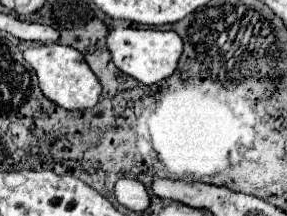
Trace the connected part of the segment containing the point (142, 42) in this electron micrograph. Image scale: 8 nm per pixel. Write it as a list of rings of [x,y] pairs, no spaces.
[[[115,27],[107,35],[107,49],[111,53],[111,61],[115,67],[133,77],[143,85],[153,85],[157,81],[167,79],[183,53],[183,41],[175,31],[155,31],[155,29],[129,29],[129,27]]]

